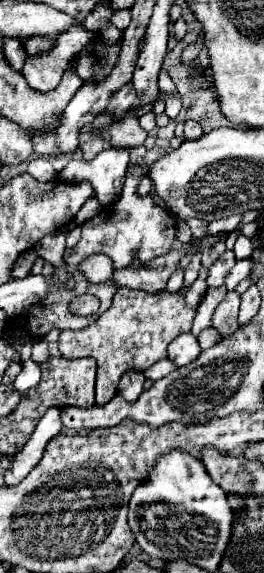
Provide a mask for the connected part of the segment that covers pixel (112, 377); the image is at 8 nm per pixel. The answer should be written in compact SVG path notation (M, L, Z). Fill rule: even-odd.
M123 287L116 292L111 306L96 323L80 331L62 331L58 337L58 349L64 359L96 359L96 405L106 405L112 395L118 393L118 381L124 373L146 371L150 365L166 357L168 343L176 335L190 331L194 313L196 309L186 305L186 299L180 291L170 293L164 289L158 293L148 293ZM150 295L154 295L154 299L150 299ZM166 299L172 299L172 305Z

